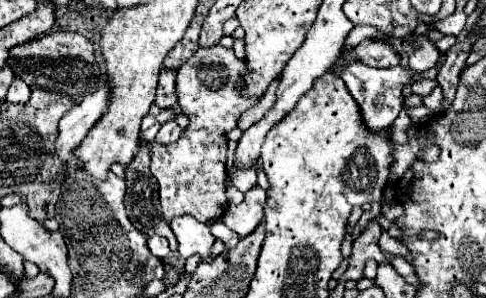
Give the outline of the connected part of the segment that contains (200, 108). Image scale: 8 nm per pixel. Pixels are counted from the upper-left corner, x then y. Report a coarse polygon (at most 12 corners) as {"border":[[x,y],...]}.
{"border":[[199,49],[175,85],[189,127],[153,143],[165,223],[227,207],[227,133],[261,99],[245,59]]}

